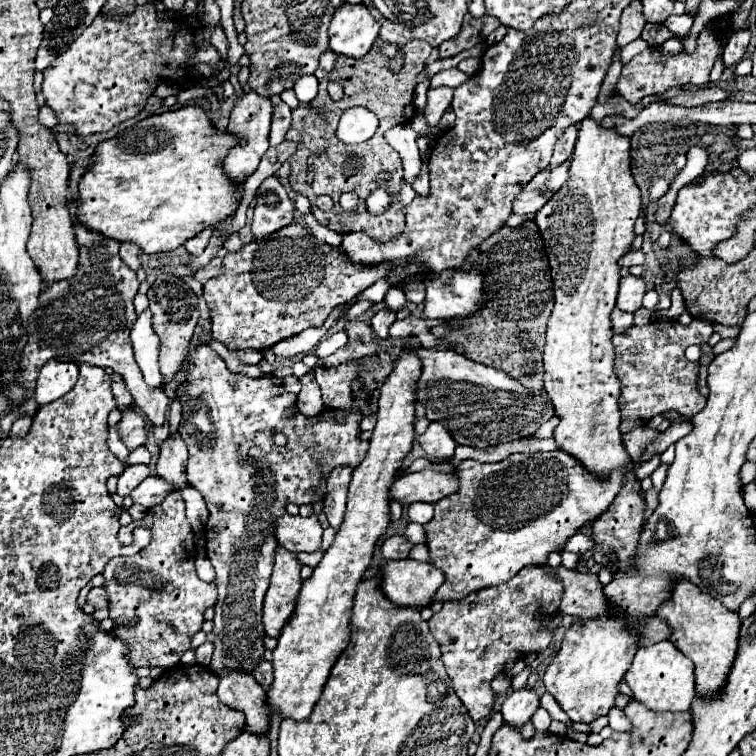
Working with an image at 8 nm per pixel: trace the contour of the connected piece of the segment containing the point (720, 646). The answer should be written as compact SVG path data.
M680 578L672 586L672 596L662 602L656 610L656 616L662 618L670 626L670 642L678 646L696 666L696 690L706 698L716 698L720 686L724 684L726 672L732 666L732 658L736 656L736 642L740 630L738 612L730 612L722 602L702 592L696 584Z

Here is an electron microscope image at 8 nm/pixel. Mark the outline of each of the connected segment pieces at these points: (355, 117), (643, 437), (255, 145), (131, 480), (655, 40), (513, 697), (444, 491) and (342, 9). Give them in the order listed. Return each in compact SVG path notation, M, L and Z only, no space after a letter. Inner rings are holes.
M348 108L338 124L336 136L346 144L360 144L368 140L378 128L378 118L366 108Z
M645 426L636 428L634 432L630 432L630 434L622 436L624 446L626 446L626 450L628 450L630 458L632 458L634 462L638 462L638 460L640 460L640 454L644 452L646 445L656 439L659 434L660 432L657 429L653 430L652 428Z
M248 92L244 94L236 106L232 108L230 114L230 124L228 124L228 134L232 134L238 142L234 148L228 150L222 170L228 178L232 178L232 182L236 182L236 186L240 186L260 164L260 158L264 156L264 152L270 148L268 146L268 134L270 134L270 116L272 116L272 104L270 98L258 96L256 92Z
M140 464L128 466L128 468L120 474L120 478L118 478L118 494L120 494L122 498L126 498L126 496L130 494L130 490L136 488L146 476L150 476L148 466L140 466Z
M646 24L644 30L642 30L642 38L652 46L652 48L658 48L664 40L672 38L674 34L666 28L666 26L654 26L654 24Z
M530 688L514 690L502 704L504 724L518 730L524 722L530 722L532 714L536 712L538 706L540 706L540 700L534 690L530 690Z
M424 470L416 474L406 474L394 480L390 488L390 500L408 506L412 502L438 502L440 498L452 494L456 490L454 472L444 474L438 470Z
M342 4L336 8L328 36L330 50L350 58L362 58L378 38L380 22L372 18L364 4Z

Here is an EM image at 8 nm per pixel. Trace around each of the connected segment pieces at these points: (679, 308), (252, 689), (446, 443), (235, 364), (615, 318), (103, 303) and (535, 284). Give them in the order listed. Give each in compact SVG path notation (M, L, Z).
M674 286L674 288L670 290L670 298L672 298L672 306L670 306L670 310L662 310L662 312L658 312L658 316L664 318L664 320L676 320L676 318L686 310L678 286Z
M226 668L218 678L218 698L246 714L246 730L252 730L254 734L268 730L268 726L264 726L264 710L260 710L260 706L264 706L264 688L252 674Z
M430 422L426 432L422 436L418 436L418 442L424 448L424 452L428 454L428 458L438 458L442 462L442 460L448 460L454 456L456 442L442 428L440 422Z
M208 340L208 344L226 360L226 366L232 368L234 372L244 372L244 374L250 374L250 376L256 376L260 374L260 368L258 366L250 366L250 364L242 364L224 344L220 344L218 340Z
M614 308L614 310L612 310L612 328L614 328L614 334L624 332L630 324L634 324L630 312L624 312L624 310L620 310L620 308Z
M74 226L74 232L80 244L78 272L72 280L56 282L42 288L36 322L32 322L28 344L22 350L22 374L18 382L28 390L28 396L32 396L40 366L52 358L76 364L88 362L100 368L108 366L114 372L122 374L126 388L130 390L134 404L142 410L142 414L154 426L162 426L166 422L168 396L162 392L162 388L150 390L146 386L134 360L130 342L130 328L134 326L138 316L132 304L140 286L140 282L136 280L136 272L128 270L128 266L124 266L124 262L120 260L118 242L100 238L100 234L92 234L90 230L80 230L80 226Z
M526 220L516 228L500 228L464 260L462 270L472 268L480 268L484 276L484 302L476 314L472 312L468 316L446 320L444 324L450 330L442 340L458 354L504 370L520 384L540 390L544 374L542 354L546 322L554 306L554 286L538 224L534 220Z

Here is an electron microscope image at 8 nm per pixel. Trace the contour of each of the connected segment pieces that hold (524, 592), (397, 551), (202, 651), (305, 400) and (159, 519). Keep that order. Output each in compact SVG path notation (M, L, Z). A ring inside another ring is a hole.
M526 566L510 578L510 582L478 590L460 602L444 602L442 610L428 620L430 632L440 644L442 662L452 680L454 692L474 720L492 712L494 692L490 682L502 672L504 662L548 648L552 636L544 634L544 630L536 630L536 618L532 618L532 614L536 614L536 606L540 606L540 602L558 610L560 598L560 582L552 582L540 566Z
M390 536L386 538L382 544L378 544L378 554L386 560L400 560L400 558L408 558L412 544L404 542L402 536Z
M204 642L204 644L200 644L200 646L194 650L194 654L196 654L196 662L208 666L208 664L210 664L210 658L212 658L212 652L214 652L214 644L212 644L212 642Z
M306 384L306 386L300 390L296 406L298 406L298 410L300 410L304 416L316 416L316 414L324 408L320 394L316 394L316 384Z
M178 490L170 492L162 504L152 506L156 510L146 512L146 518L131 522L127 526L122 526L118 535L131 535L134 528L146 526L152 530L152 542L144 550L140 550L132 558L112 558L104 566L104 590L108 594L108 610L110 610L110 620L114 620L114 636L120 638L122 642L128 644L130 648L130 666L140 668L140 666L160 666L160 668L172 668L180 662L182 652L190 648L192 636L202 628L204 622L204 610L208 606L216 604L216 586L212 582L204 582L194 574L194 534L190 528L190 522L186 520L184 514L184 500Z

